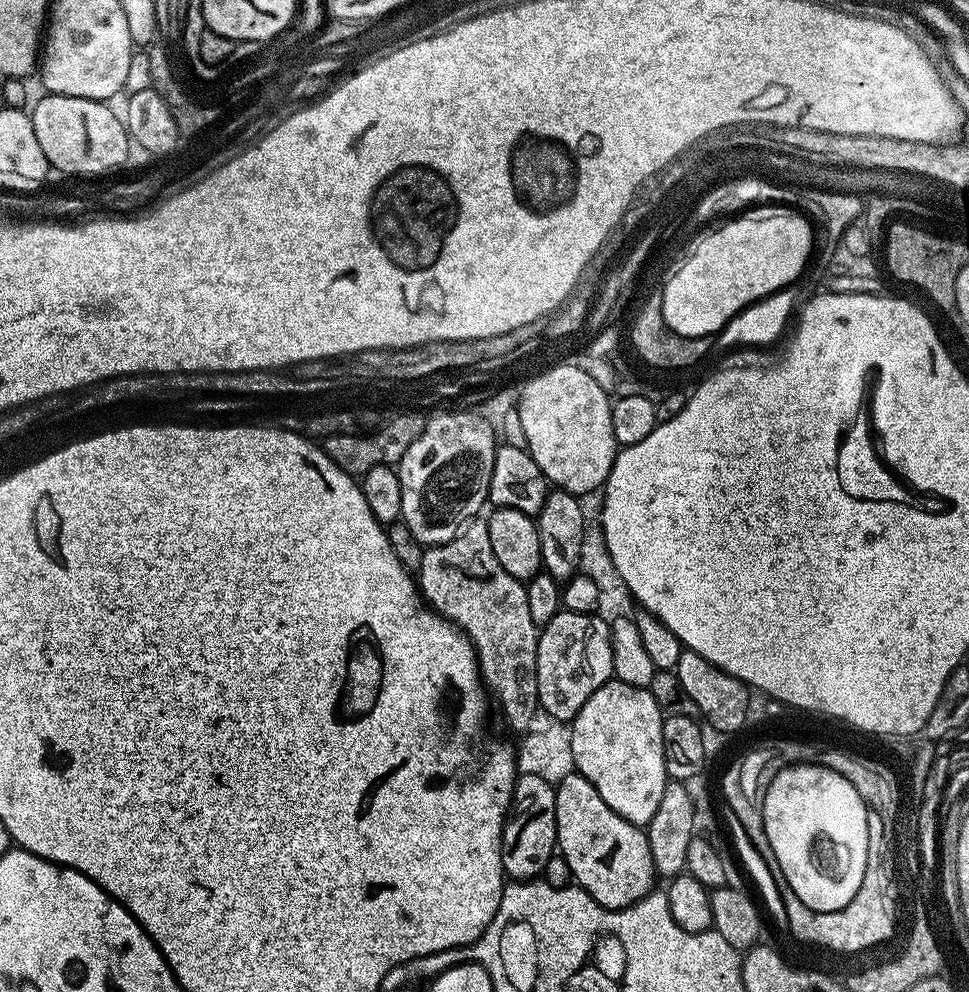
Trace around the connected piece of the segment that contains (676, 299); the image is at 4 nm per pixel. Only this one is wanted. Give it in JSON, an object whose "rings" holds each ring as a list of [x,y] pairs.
{"rings":[[[780,212],[777,216],[760,216],[755,220],[748,215],[752,214],[729,219],[716,226],[721,228],[708,230],[713,232],[705,231],[700,236],[702,247],[696,248],[696,256],[689,259],[688,265],[680,271],[679,278],[667,288],[668,299],[664,302],[666,319],[682,333],[715,337],[743,308],[792,286],[799,278],[800,271],[810,264],[814,252],[814,228],[808,225],[806,217],[796,212]]]}

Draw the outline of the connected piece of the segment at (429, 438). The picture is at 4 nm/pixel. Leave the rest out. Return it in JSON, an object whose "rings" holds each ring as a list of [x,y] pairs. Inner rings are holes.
{"rings":[[[472,410],[465,411],[437,411],[433,420],[429,419],[424,425],[422,434],[418,434],[418,438],[414,438],[414,442],[410,442],[410,450],[406,450],[406,454],[402,454],[398,471],[400,474],[400,481],[402,482],[402,510],[400,515],[402,523],[413,532],[414,537],[420,540],[424,546],[431,546],[433,544],[445,544],[450,542],[450,538],[454,538],[460,533],[460,529],[468,523],[469,520],[479,517],[481,515],[480,507],[483,504],[489,503],[488,491],[490,490],[490,478],[494,474],[494,458],[496,457],[496,450],[498,447],[497,429],[493,428],[483,419],[480,414]]]}

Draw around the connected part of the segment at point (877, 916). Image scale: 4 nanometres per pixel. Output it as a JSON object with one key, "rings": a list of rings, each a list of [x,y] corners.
{"rings":[[[867,840],[866,872],[863,874],[862,885],[858,888],[854,898],[842,910],[833,912],[815,912],[810,910],[790,890],[790,882],[786,882],[786,874],[781,872],[774,881],[774,888],[780,895],[780,904],[784,907],[784,916],[788,919],[788,928],[792,931],[792,936],[796,940],[801,940],[804,944],[817,944],[820,948],[828,948],[829,953],[836,954],[840,948],[859,948],[872,944],[890,932],[890,920],[884,912],[882,904],[882,894],[880,894],[880,882],[883,882],[883,865],[886,853],[883,847],[877,847],[874,840]]]}

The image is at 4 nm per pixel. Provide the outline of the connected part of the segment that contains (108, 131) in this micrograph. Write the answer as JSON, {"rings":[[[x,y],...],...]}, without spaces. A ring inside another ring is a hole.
{"rings":[[[41,95],[30,115],[34,132],[49,165],[60,172],[69,172],[72,178],[100,178],[103,172],[112,172],[128,160],[132,151],[127,125],[105,101],[74,98],[72,95]]]}

